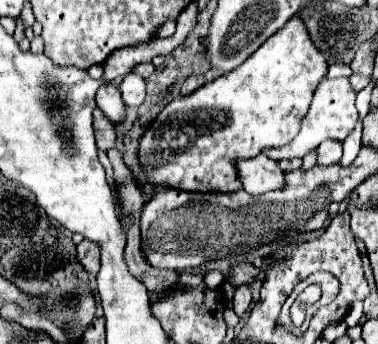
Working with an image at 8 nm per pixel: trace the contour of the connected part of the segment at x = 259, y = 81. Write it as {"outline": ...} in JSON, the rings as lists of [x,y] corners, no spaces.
{"outline":[[[293,16],[293,20],[289,20],[289,24],[285,24],[285,28],[277,30],[277,34],[273,34],[273,38],[269,38],[269,42],[265,42],[265,46],[261,46],[261,50],[257,50],[253,56],[249,56],[247,62],[241,64],[237,70],[229,72],[227,76],[219,76],[213,82],[207,82],[205,86],[201,86],[199,90],[195,90],[189,96],[175,98],[171,104],[167,104],[163,108],[163,112],[147,128],[145,136],[139,142],[139,162],[141,162],[143,170],[147,172],[151,184],[155,184],[155,186],[173,186],[173,188],[181,188],[181,190],[189,190],[189,192],[235,192],[235,190],[239,190],[241,182],[237,182],[237,170],[233,170],[233,158],[251,158],[251,156],[261,154],[263,148],[277,148],[277,146],[285,146],[287,142],[291,142],[297,136],[297,132],[301,130],[301,120],[305,118],[305,114],[309,110],[313,90],[317,88],[317,82],[321,82],[321,78],[325,74],[327,74],[327,60],[313,46],[303,20],[299,16]]]}

